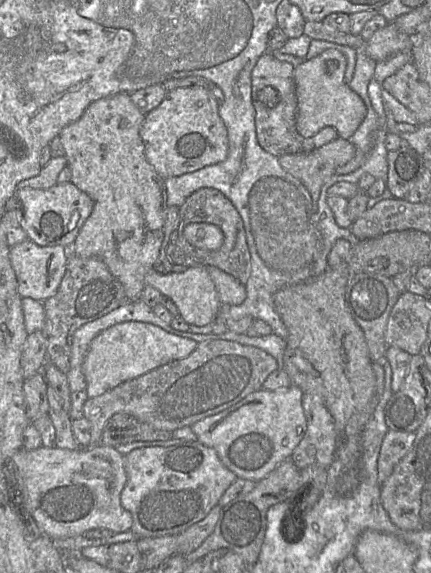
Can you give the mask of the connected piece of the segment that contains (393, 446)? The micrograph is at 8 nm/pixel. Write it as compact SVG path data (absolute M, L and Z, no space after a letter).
M388 430L381 443L377 470L380 485L392 474L395 465L407 454L415 439L415 432Z

